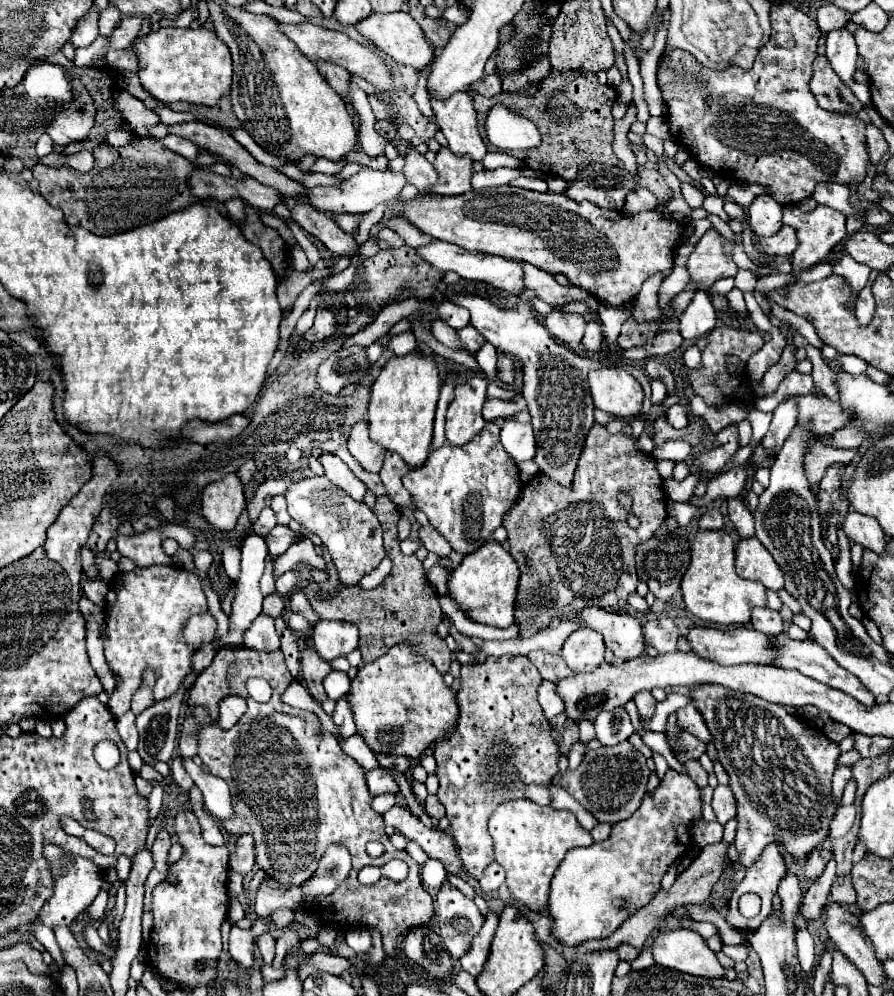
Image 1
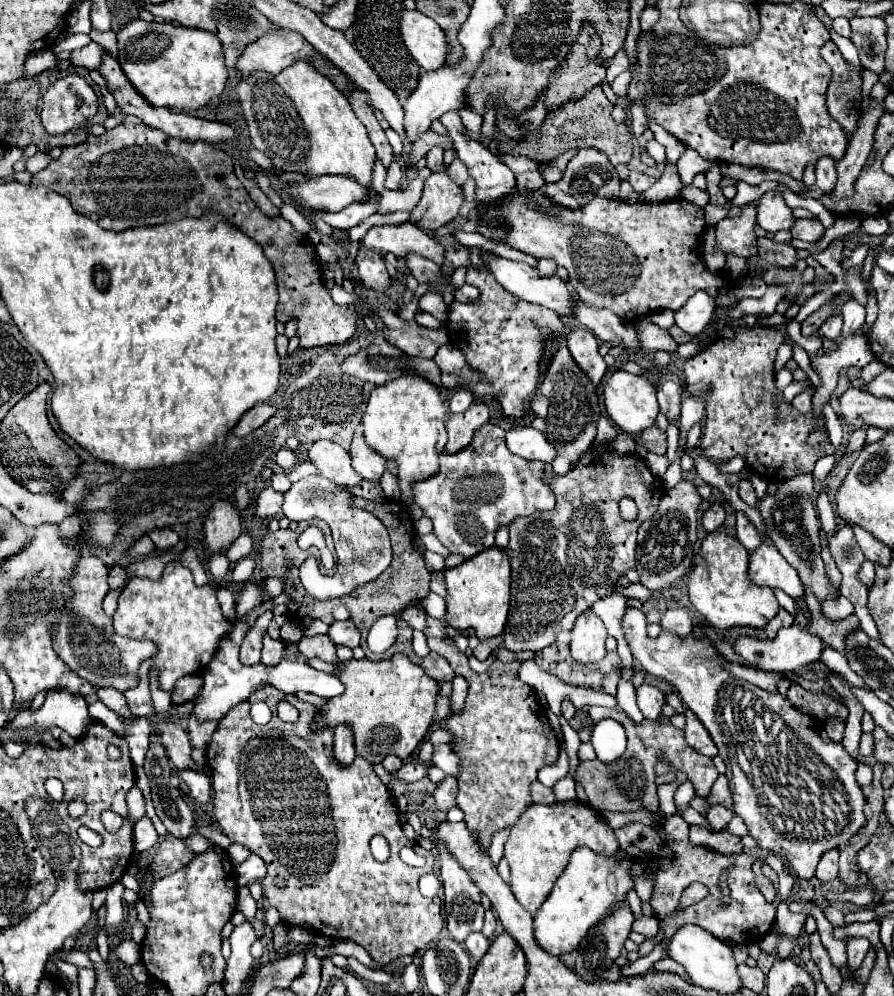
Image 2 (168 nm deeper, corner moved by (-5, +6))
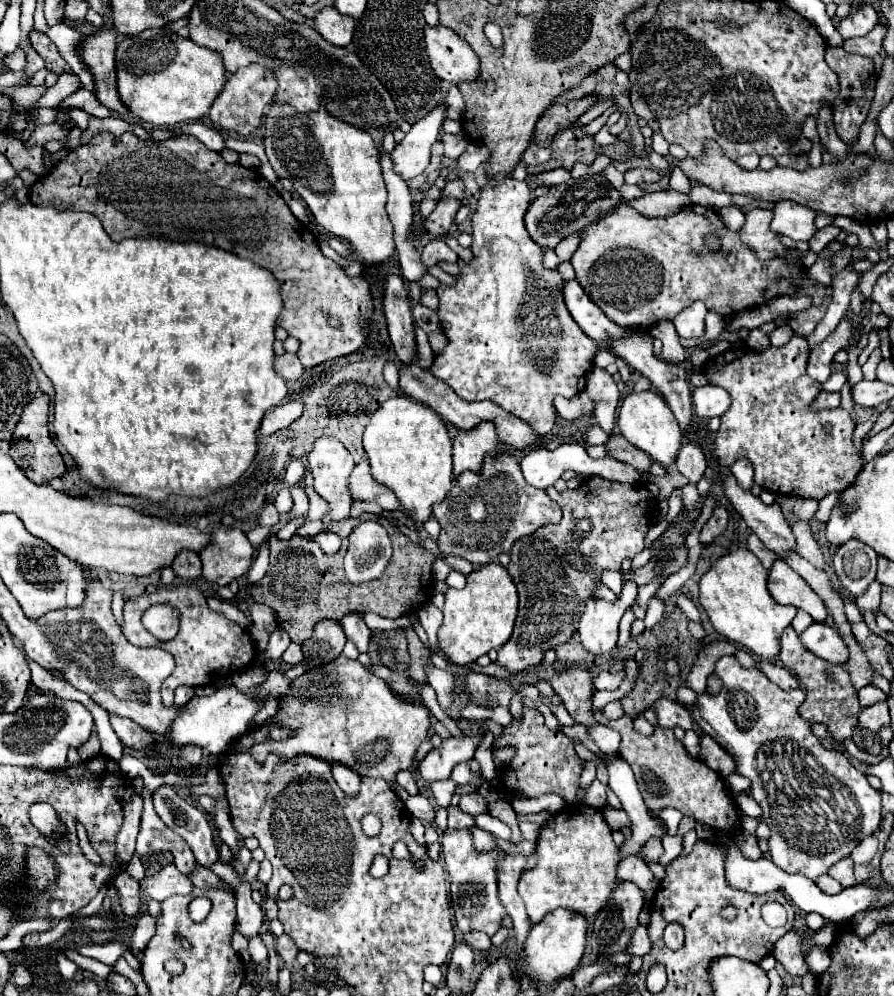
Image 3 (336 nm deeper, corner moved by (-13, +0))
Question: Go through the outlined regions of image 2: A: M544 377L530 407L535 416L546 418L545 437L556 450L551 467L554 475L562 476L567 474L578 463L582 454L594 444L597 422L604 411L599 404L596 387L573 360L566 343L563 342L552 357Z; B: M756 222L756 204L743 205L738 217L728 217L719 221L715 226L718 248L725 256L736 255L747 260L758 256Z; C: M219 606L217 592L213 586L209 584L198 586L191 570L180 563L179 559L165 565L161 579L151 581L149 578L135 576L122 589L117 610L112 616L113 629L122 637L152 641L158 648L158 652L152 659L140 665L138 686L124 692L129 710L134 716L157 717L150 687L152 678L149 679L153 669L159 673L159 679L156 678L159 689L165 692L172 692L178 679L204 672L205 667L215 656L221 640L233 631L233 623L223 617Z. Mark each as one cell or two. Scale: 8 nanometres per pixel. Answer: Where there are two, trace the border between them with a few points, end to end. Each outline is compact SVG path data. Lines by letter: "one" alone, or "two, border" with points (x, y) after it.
A: two, border (537, 393), (542, 394), (549, 402), (546, 418)
B: one
C: one

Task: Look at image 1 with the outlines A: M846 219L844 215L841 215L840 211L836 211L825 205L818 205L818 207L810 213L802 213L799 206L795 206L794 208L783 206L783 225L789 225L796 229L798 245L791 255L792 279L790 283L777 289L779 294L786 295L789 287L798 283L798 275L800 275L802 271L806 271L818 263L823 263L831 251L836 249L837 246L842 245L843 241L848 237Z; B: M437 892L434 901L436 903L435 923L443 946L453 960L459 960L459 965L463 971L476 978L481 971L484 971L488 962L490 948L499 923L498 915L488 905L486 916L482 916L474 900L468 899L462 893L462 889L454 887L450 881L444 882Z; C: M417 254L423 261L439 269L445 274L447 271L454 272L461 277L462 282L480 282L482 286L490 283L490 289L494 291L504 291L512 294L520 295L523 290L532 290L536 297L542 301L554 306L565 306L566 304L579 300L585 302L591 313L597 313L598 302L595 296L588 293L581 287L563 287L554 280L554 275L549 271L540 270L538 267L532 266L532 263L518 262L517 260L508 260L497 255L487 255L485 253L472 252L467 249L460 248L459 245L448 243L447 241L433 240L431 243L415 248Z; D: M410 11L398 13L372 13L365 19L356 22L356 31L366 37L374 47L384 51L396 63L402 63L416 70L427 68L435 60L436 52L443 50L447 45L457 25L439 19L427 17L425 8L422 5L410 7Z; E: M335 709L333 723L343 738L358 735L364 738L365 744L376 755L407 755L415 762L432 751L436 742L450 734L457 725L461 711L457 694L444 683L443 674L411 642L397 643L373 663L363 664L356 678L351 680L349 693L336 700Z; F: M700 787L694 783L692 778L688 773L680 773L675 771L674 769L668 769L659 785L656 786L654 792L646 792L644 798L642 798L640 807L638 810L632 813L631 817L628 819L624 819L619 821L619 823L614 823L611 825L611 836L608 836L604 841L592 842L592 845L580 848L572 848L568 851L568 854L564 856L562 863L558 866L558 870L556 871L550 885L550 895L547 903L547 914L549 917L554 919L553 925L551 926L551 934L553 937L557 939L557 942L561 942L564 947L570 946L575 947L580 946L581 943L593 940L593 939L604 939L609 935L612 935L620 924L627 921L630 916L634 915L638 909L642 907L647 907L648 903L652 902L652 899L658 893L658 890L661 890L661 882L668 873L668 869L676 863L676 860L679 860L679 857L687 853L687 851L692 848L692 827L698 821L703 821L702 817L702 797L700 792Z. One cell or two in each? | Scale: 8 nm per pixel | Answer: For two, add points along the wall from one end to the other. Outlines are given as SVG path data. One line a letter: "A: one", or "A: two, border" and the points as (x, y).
A: one
B: two, border (485, 916), (468, 950), (459, 960)
C: two, border (520, 262), (522, 276), (524, 289)
D: two, border (408, 12), (421, 28), (424, 37), (436, 51)
E: two, border (349, 693), (348, 703), (351, 707), (357, 734)
F: one

